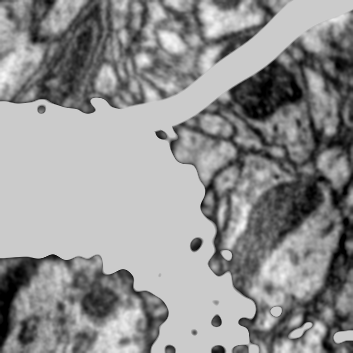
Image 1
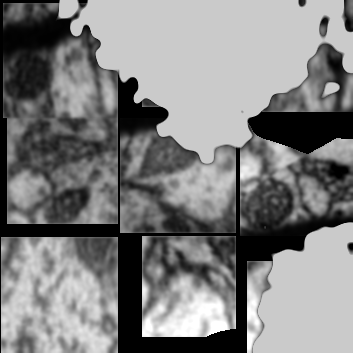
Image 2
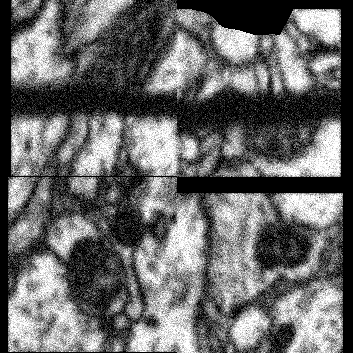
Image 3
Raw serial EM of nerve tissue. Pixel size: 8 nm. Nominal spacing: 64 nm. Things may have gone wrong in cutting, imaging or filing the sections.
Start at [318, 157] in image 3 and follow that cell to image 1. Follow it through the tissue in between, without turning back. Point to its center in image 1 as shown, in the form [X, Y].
[282, 233]

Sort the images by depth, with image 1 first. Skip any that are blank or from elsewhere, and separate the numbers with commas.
1, 2, 3

